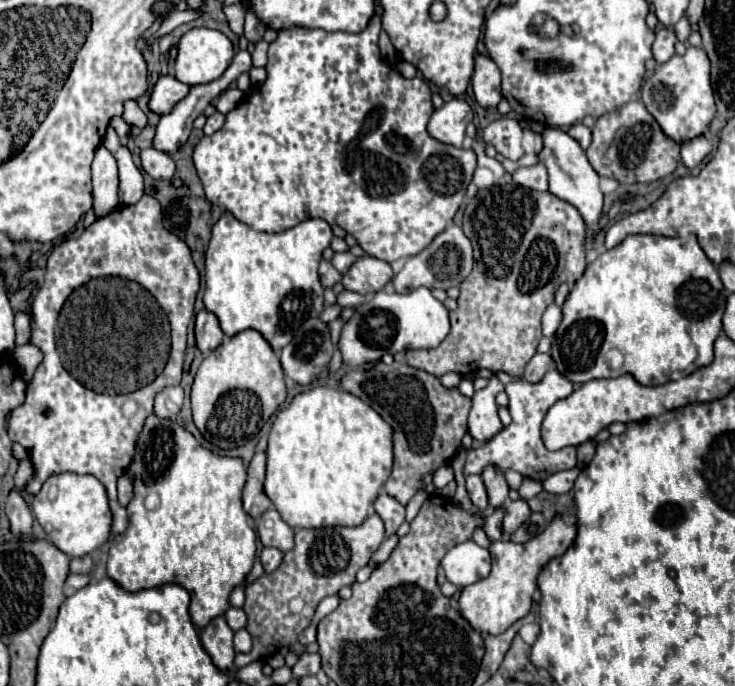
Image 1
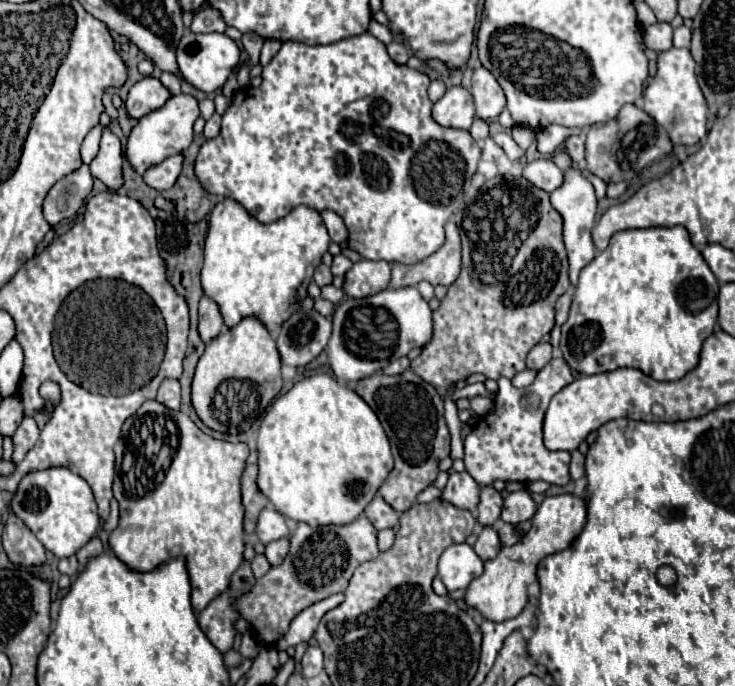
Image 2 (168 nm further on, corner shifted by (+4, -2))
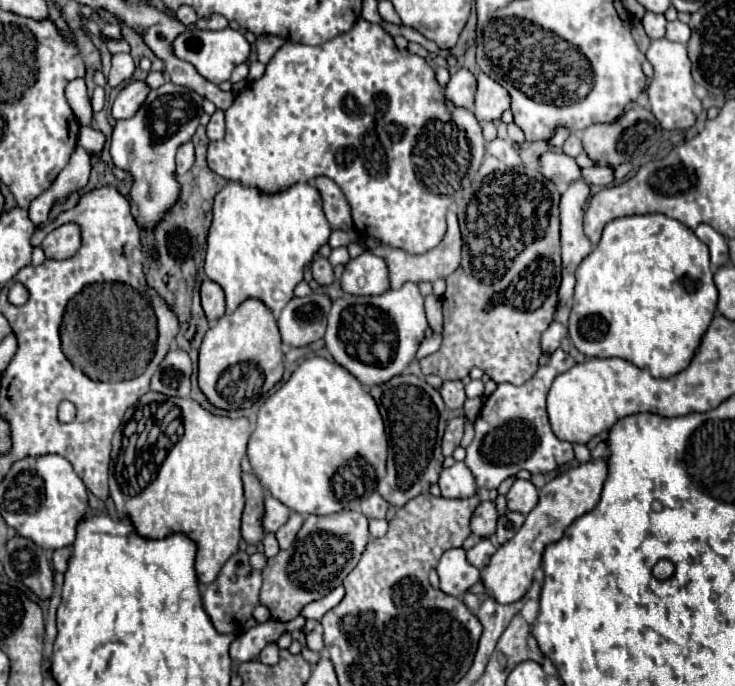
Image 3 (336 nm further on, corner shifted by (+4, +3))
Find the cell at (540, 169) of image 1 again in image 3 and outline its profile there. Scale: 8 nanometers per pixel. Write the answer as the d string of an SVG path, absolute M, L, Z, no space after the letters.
M544 153L540 157L540 165L542 165L542 173L546 179L554 181L556 185L568 185L572 181L582 179L580 167L576 165L574 157L568 157L564 153Z

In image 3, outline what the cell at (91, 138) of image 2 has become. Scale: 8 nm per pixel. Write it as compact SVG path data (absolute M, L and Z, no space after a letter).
M74 79L66 85L66 101L70 103L70 109L80 119L80 123L88 125L92 119L92 107L84 79Z

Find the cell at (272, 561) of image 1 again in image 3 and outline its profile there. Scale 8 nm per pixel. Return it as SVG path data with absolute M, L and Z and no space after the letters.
M292 513L290 519L288 519L288 523L282 525L282 527L276 531L276 539L278 539L278 543L280 543L280 549L288 549L288 547L290 547L290 543L296 539L296 533L298 533L300 527L302 527L302 521L304 521L304 517L302 517L300 513Z

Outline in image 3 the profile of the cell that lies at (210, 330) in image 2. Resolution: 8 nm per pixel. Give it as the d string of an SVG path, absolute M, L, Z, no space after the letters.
M206 279L202 283L202 307L208 317L208 321L220 319L226 313L226 303L224 303L224 291L218 283Z

